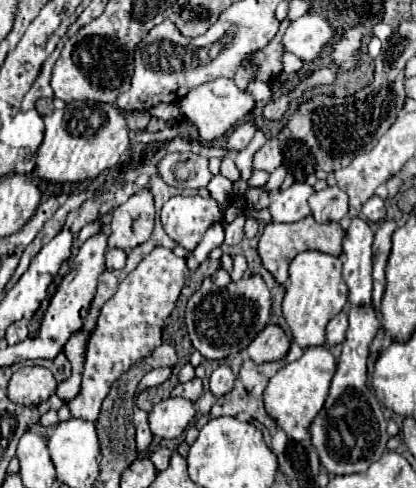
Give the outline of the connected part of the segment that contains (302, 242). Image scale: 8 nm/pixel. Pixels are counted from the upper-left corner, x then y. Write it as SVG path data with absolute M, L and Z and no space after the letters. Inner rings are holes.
M306 216L300 222L294 224L278 224L278 222L270 222L264 226L264 232L260 234L260 242L258 242L258 256L262 260L262 266L274 276L274 280L278 284L286 284L288 280L288 266L294 260L296 254L306 252L306 250L318 250L324 254L334 254L338 256L342 252L342 236L344 230L340 228L338 222L330 222L330 224L318 224L312 216Z

